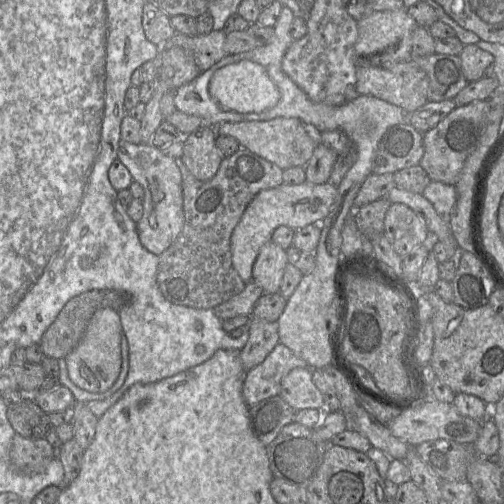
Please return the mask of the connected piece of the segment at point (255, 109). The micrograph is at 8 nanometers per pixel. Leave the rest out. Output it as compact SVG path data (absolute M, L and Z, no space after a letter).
M241 60L217 69L209 82L209 94L224 110L237 113L261 113L277 104L280 92L265 68L250 60Z

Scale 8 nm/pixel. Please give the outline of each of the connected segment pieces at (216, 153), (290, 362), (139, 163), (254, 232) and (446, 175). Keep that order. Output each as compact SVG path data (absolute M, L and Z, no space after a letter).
M201 126L183 138L181 160L198 180L212 179L224 158L216 145L217 135L215 127Z
M279 342L262 363L245 373L242 395L248 407L279 395L282 379L294 368L308 368L308 364Z
M123 139L118 148L118 159L129 170L133 180L144 189L143 215L136 223L138 238L149 252L161 255L181 233L184 225L182 176L175 159L162 153L152 144L133 144Z
M328 182L299 185L281 185L261 190L246 207L231 236L232 263L241 279L247 283L253 280L252 269L261 247L271 241L273 231L279 226L288 226L295 231L319 224L330 212L337 195L337 186Z
M488 100L473 101L458 106L438 125L424 133L424 155L420 166L431 181L455 186L465 160L477 148L483 136L488 115Z

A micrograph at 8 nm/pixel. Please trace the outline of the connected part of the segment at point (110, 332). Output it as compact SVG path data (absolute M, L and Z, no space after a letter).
M112 308L97 310L89 320L81 340L65 358L72 382L89 392L102 393L109 390L121 371L123 336L125 333L118 311Z

